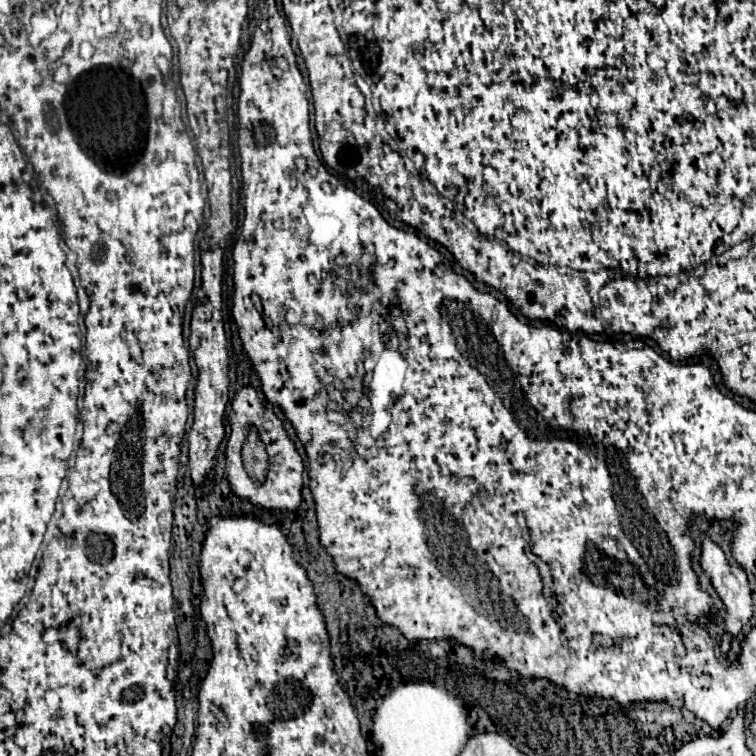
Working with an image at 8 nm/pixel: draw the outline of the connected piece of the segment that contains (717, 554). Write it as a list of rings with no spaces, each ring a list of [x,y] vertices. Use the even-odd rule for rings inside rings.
[[[704,536],[702,540],[702,560],[700,560],[700,566],[704,570],[704,574],[710,578],[712,582],[712,588],[716,590],[716,594],[720,596],[720,600],[724,602],[724,610],[726,610],[726,616],[724,616],[724,634],[722,634],[722,640],[720,640],[720,654],[722,656],[728,656],[730,652],[730,644],[732,640],[744,632],[744,628],[750,626],[750,620],[754,616],[754,600],[752,600],[752,588],[750,588],[750,582],[748,582],[748,576],[746,572],[736,566],[736,564],[728,564],[722,548],[712,542],[710,536]]]

